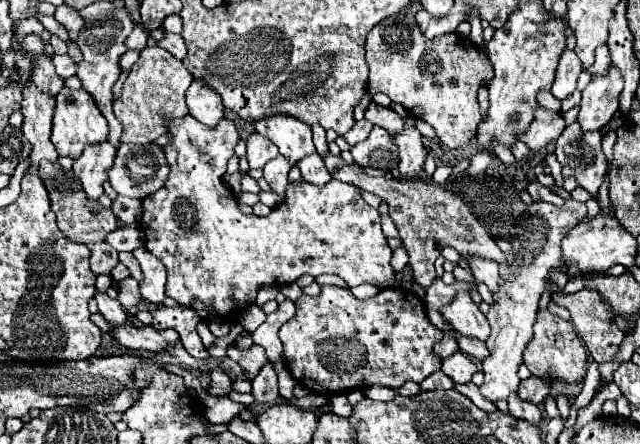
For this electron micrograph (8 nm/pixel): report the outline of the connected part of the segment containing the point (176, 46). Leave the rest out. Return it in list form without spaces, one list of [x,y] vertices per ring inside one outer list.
[[[165,31],[165,37],[163,37],[161,41],[157,41],[157,45],[163,47],[163,49],[167,49],[167,51],[169,51],[171,55],[175,55],[177,59],[183,59],[185,53],[187,53],[187,47],[185,47],[183,39],[181,39],[179,35],[175,35],[175,33],[167,33],[167,31]]]

